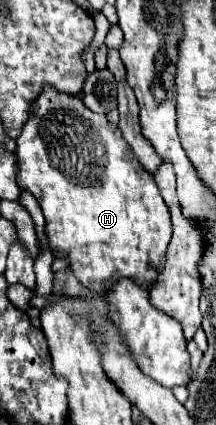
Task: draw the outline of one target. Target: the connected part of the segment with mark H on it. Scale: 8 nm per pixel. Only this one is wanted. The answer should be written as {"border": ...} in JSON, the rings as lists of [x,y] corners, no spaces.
{"border":[[[46,86],[32,104],[30,118],[16,144],[18,184],[38,200],[46,218],[44,234],[48,244],[56,256],[68,258],[70,270],[80,284],[96,294],[106,294],[114,286],[112,280],[130,278],[150,290],[164,268],[172,224],[154,176],[134,158],[120,130],[112,128],[104,114],[88,110],[76,96],[60,94]]]}

